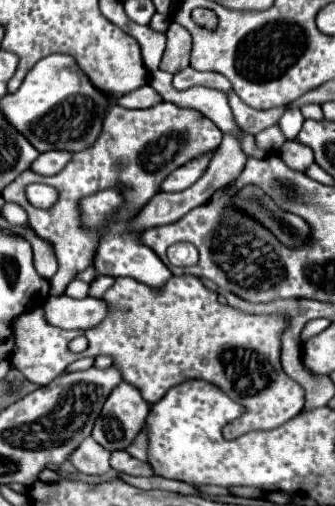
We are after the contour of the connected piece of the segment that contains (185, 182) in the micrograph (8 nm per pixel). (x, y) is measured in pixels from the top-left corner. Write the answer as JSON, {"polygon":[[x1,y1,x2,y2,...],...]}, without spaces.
{"polygon":[[211,150,203,156,197,156,195,160,189,160,185,166,179,166,175,172,171,172,163,180,163,192,181,192,181,190,189,188,191,184,195,184,207,170,213,156,215,156,215,150]]}

